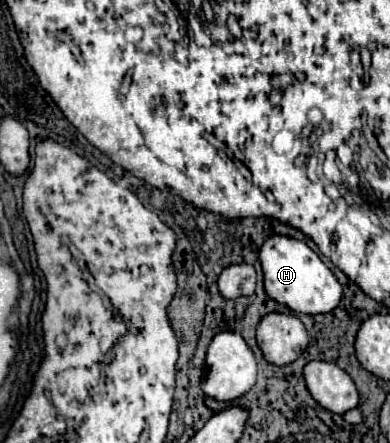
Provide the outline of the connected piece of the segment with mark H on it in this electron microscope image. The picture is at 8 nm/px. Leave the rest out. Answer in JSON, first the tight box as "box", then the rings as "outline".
{"box":[259,235,343,313],"outline":[[[269,235],[259,247],[259,261],[263,267],[265,293],[281,305],[287,305],[295,313],[329,313],[333,311],[343,295],[341,283],[329,271],[329,267],[319,259],[319,255],[307,247],[303,241],[285,235]]]}

